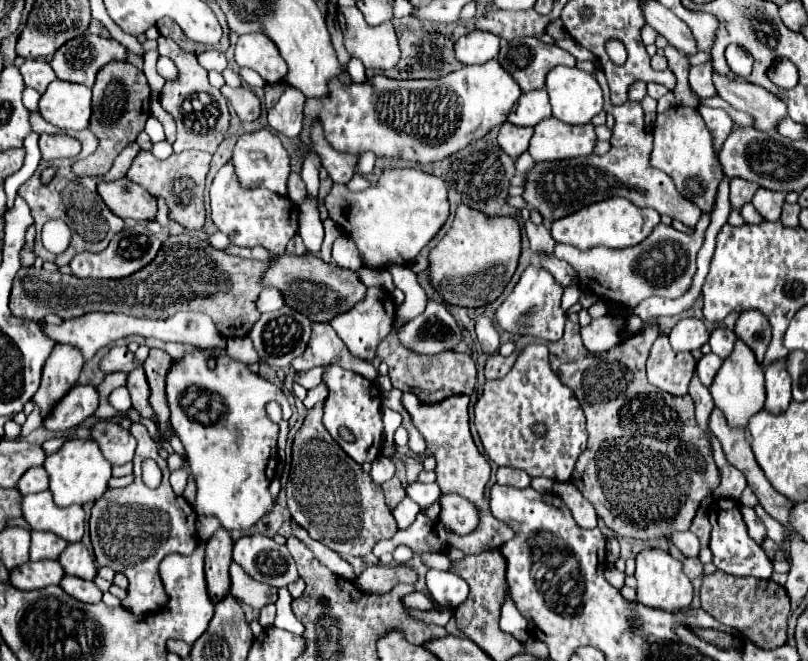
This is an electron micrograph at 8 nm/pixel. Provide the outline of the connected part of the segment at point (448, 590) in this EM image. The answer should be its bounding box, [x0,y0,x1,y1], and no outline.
[426,570,468,608]

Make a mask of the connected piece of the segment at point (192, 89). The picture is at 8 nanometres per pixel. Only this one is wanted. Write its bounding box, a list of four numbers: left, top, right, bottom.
[157,38,230,154]

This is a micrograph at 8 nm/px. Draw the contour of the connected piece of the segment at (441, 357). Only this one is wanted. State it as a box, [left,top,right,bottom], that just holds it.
[377,318,476,404]

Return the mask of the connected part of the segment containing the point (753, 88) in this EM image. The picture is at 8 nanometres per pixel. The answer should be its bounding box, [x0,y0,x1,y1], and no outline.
[712,72,788,132]

